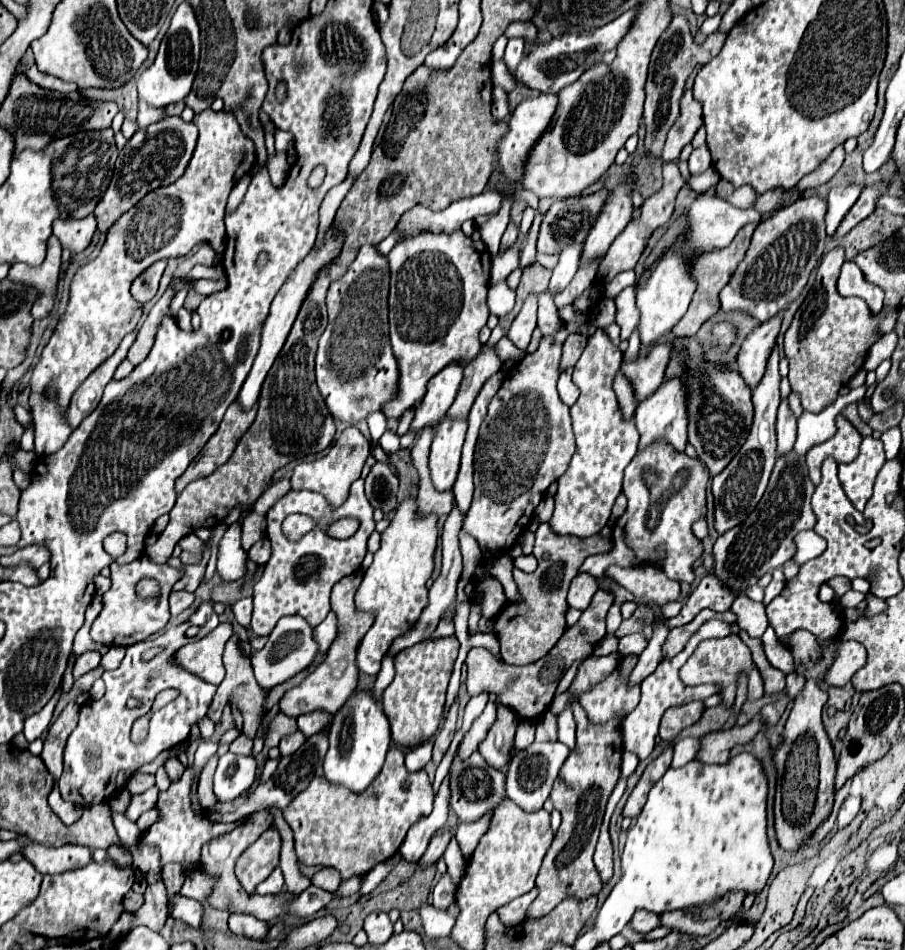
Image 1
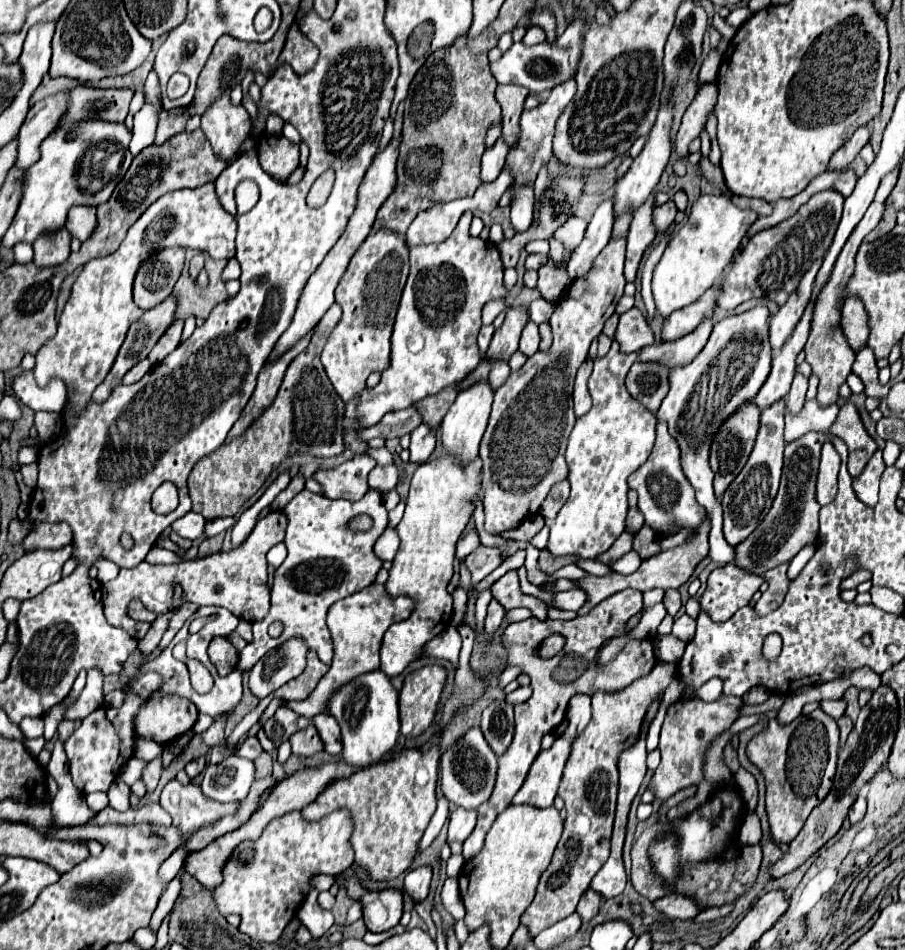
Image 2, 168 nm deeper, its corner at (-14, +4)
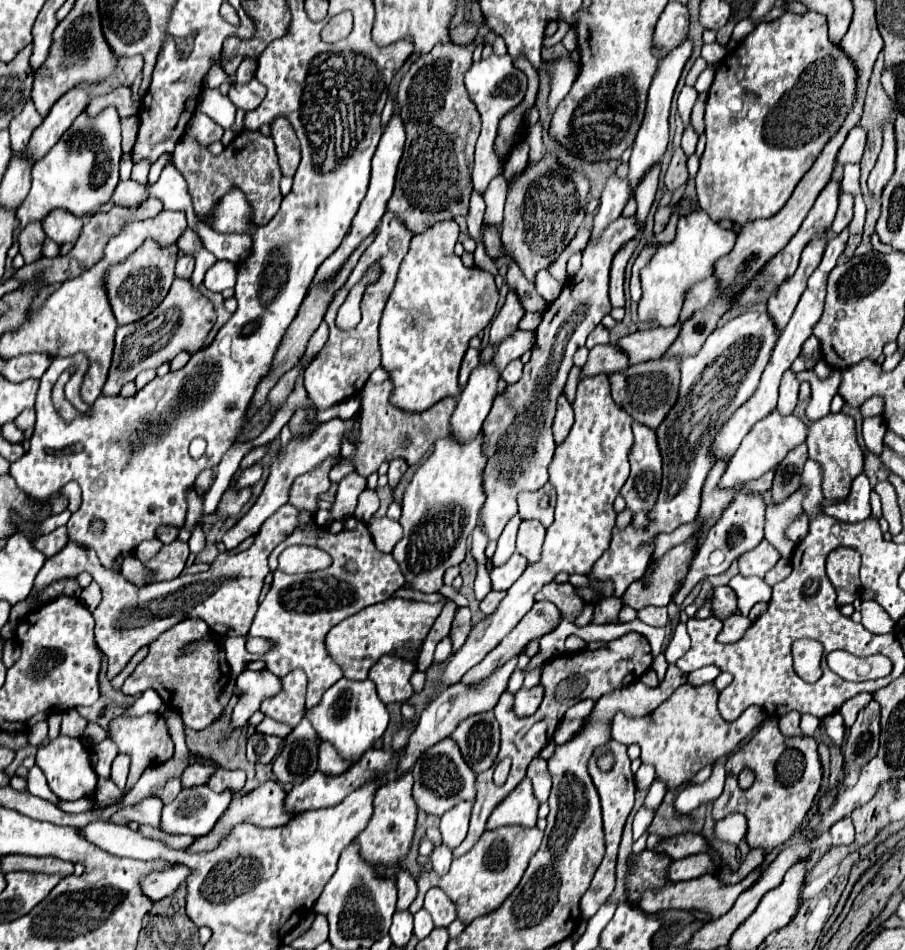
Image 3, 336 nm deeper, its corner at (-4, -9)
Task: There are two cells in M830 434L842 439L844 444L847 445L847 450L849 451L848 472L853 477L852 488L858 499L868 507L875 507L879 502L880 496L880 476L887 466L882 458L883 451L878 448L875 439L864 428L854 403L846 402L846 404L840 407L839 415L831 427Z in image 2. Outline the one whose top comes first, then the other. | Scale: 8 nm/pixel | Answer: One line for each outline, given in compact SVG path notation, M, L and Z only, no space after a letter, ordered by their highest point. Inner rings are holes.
M846 402L840 407L839 415L831 427L830 434L842 439L847 445L849 451L848 472L855 478L864 470L866 463L877 451L878 445L864 428L854 403Z
M880 448L874 452L871 459L869 459L864 470L858 476L853 478L852 488L856 493L858 499L865 503L868 507L875 507L879 502L879 483L880 476L887 468L884 459L882 458L883 451Z

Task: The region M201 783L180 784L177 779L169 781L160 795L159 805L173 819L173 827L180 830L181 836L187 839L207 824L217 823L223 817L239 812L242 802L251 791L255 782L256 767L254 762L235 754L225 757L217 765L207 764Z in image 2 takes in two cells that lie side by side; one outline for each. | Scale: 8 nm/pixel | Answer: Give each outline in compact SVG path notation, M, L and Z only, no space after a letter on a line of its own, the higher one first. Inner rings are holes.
M235 754L225 757L217 765L207 764L200 788L209 799L219 803L244 800L255 782L254 762Z
M177 779L169 781L160 795L159 805L173 819L173 827L187 839L207 824L217 823L223 817L239 812L243 800L219 803L209 799L200 788L200 783L180 784Z

